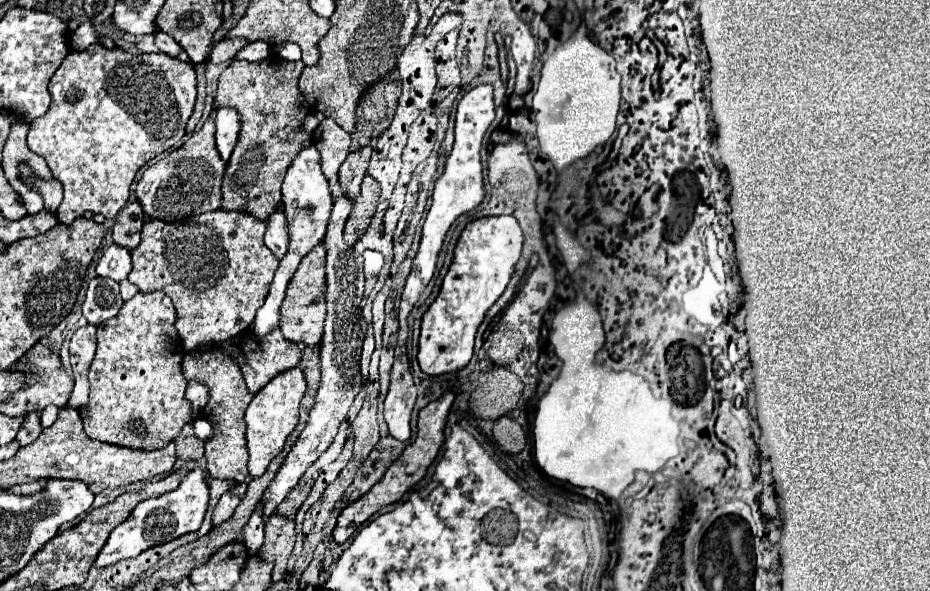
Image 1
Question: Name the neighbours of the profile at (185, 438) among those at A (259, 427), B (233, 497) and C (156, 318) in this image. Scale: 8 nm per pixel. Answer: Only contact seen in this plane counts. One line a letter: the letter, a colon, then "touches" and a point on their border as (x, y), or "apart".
A: apart
B: apart
C: touches (182, 429)

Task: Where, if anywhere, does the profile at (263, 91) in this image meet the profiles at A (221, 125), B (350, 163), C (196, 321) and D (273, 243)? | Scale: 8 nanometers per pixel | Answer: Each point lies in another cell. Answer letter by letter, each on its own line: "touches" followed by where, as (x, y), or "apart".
A: touches (239, 127)
B: apart
C: touches (243, 212)
D: touches (272, 211)

